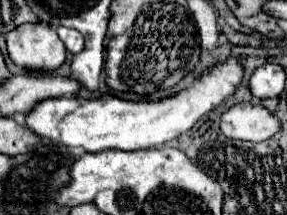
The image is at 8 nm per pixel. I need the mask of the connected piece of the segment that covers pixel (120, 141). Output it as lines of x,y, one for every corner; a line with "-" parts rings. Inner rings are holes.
230,57
224,65
218,65
210,71
206,71
202,75
202,79
198,79
192,87
184,89
176,97
170,97
170,99
164,99
164,101
158,101
158,103
132,103
132,101
118,99
114,95
102,95
102,99
78,99
78,97
56,97
54,99
52,97
52,99
40,101
38,105
34,105
32,111
26,113
26,127
30,131
34,131
36,135
46,137
54,143
60,143
60,145
66,145
66,147
82,147
88,153
104,151
104,149
136,151
136,149
158,147
158,145
164,145
166,141
186,133
202,115
206,115
208,111
218,107
222,103
222,99
232,95
242,81
242,73
244,73
242,63
234,57

